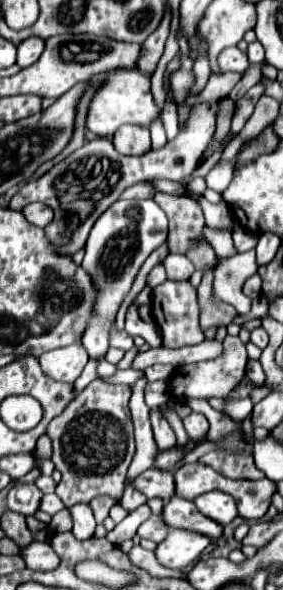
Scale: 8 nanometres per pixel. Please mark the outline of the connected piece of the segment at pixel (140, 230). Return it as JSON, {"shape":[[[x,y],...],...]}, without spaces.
{"shape":[[[117,200],[111,208],[107,208],[99,220],[95,222],[87,246],[83,264],[85,272],[93,280],[95,288],[95,304],[91,316],[87,320],[87,328],[83,332],[83,346],[91,358],[99,358],[109,348],[109,332],[115,324],[115,316],[123,300],[127,298],[133,280],[143,266],[145,258],[157,250],[167,240],[167,216],[165,212],[153,202],[147,200]]]}

